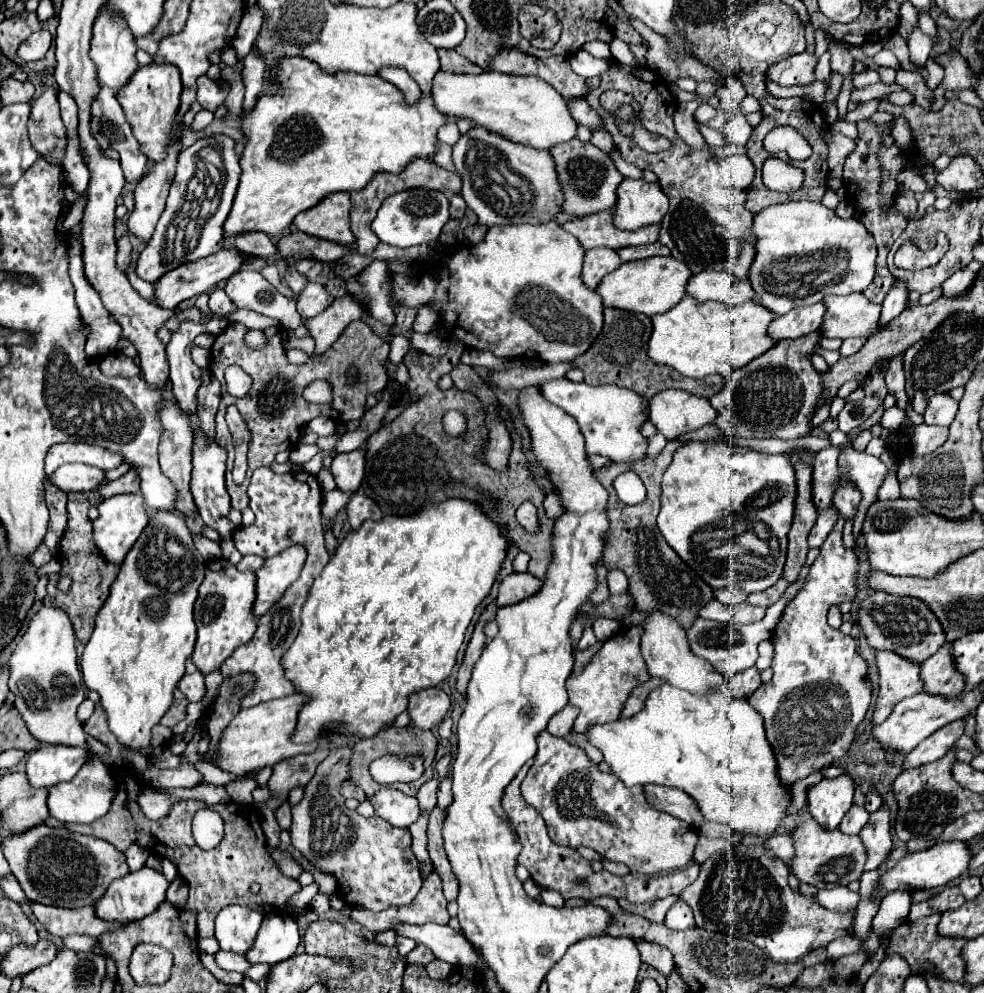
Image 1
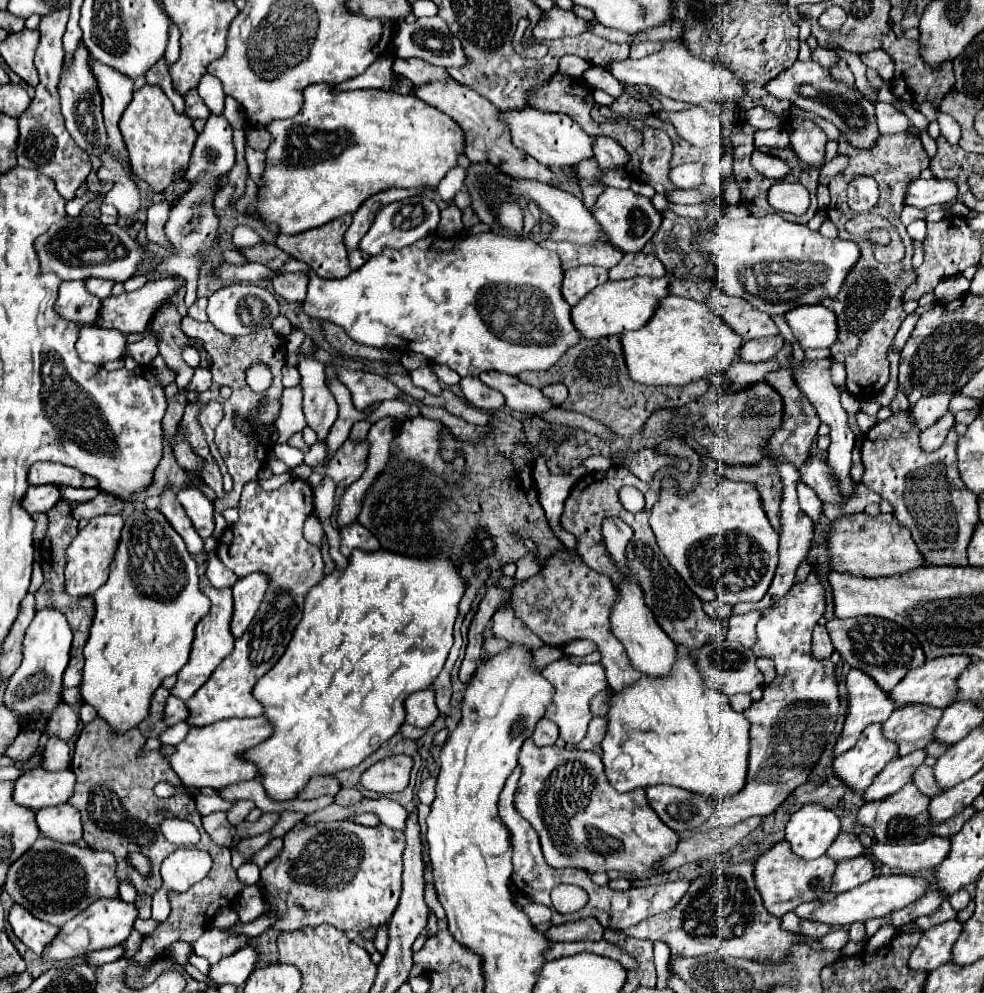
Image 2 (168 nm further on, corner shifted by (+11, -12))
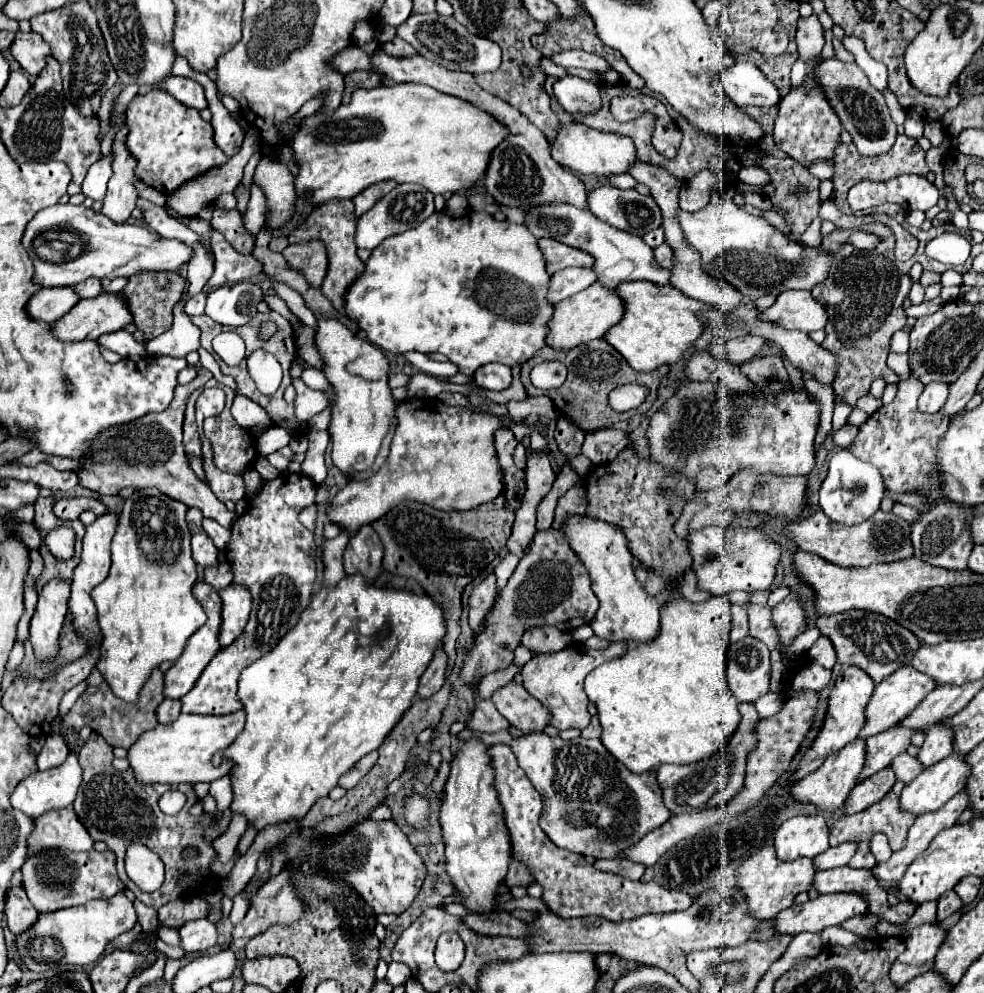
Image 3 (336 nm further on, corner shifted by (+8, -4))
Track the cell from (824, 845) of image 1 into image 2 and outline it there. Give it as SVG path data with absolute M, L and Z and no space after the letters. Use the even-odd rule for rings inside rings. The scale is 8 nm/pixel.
M777 842L771 850L767 850L757 862L755 862L755 886L759 894L763 896L765 908L773 916L783 916L789 910L795 910L803 902L819 900L823 894L831 890L833 884L833 872L837 868L835 860L829 860L829 856L819 856L817 860L801 860L791 848L789 842Z

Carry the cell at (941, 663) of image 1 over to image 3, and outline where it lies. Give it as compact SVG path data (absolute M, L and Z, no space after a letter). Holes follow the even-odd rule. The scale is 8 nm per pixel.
M892 726L876 736L870 736L866 740L866 762L864 762L864 768L858 776L858 782L862 782L864 776L872 776L878 770L888 768L888 764L894 756L906 752L906 748L910 746L912 734L914 732L908 728Z

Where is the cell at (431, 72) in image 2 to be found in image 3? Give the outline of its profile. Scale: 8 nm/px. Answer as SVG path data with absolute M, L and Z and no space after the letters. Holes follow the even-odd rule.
M394 38L392 42L386 42L380 46L386 54L390 56L396 56L396 58L406 58L406 56L416 56L414 48L408 44L408 42L402 42L400 38Z

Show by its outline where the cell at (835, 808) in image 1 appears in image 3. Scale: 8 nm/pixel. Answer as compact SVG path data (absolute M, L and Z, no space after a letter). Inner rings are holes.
M796 816L786 820L774 836L776 856L792 862L796 858L816 858L828 850L828 826L822 816Z

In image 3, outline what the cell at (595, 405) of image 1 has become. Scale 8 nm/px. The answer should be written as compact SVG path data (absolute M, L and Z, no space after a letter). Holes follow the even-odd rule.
M484 364L474 372L474 382L486 390L504 390L512 382L510 366L506 364Z

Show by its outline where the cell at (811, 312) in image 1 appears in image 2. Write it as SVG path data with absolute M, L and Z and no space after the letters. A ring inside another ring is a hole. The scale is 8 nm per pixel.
M769 336L769 338L757 338L743 344L739 358L745 362L767 362L777 356L777 352L785 346L783 336Z

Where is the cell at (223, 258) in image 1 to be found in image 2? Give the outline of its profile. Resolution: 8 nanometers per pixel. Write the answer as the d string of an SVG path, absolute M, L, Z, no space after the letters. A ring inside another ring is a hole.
M159 278L153 282L147 282L143 288L135 290L135 292L123 292L121 296L109 296L103 300L103 308L101 308L101 316L97 320L97 326L103 328L115 328L123 334L131 334L131 332L145 332L147 326L151 324L153 316L157 310L161 310L161 306L165 306L175 294L177 290L185 286L185 278Z

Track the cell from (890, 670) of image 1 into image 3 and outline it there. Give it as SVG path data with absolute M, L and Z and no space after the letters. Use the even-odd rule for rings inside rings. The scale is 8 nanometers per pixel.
M848 666L848 668L844 670L844 674L836 678L834 688L832 688L832 692L830 692L830 696L828 696L828 710L826 710L824 724L822 724L818 736L814 738L812 746L804 752L804 756L802 756L802 760L800 760L798 768L796 768L796 772L792 774L792 780L790 780L790 782L796 782L796 780L808 776L808 774L814 772L818 766L822 766L828 756L836 754L836 752L838 752L840 748L844 748L848 742L856 740L858 732L860 732L862 726L864 726L864 708L866 708L866 704L868 704L868 698L872 696L872 688L874 688L872 678L870 678L864 670L860 670L860 668L856 668L856 666Z

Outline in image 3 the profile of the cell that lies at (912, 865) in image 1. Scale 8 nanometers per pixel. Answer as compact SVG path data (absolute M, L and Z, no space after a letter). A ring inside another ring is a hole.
M824 894L804 904L792 904L776 914L772 928L776 934L796 936L800 932L822 932L828 926L838 926L844 920L858 916L866 910L864 896L858 894Z

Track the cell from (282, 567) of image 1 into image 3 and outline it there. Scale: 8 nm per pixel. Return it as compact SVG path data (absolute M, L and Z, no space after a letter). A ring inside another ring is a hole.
M230 584L228 588L220 590L220 600L222 600L222 622L220 622L218 642L222 648L226 648L242 634L250 616L252 598L246 588Z

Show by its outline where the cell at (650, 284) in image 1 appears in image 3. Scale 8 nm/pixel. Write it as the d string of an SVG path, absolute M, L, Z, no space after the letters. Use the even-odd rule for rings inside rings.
M596 282L596 284L588 286L584 292L578 292L576 296L554 304L554 316L548 322L546 344L554 350L568 350L568 348L586 344L588 340L602 338L608 328L618 324L622 314L624 314L622 300L612 290L608 290L606 286Z

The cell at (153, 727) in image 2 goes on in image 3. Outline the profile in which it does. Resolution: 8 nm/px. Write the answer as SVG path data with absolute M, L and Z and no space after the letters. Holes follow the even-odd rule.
M156 668L152 670L152 676L146 680L144 688L140 690L140 696L136 702L128 704L124 700L120 700L118 696L112 694L112 690L108 688L108 684L100 684L100 686L90 686L78 700L76 704L70 708L70 712L62 718L62 726L60 726L60 734L66 734L68 730L74 730L74 734L80 734L80 730L84 726L92 728L92 732L100 734L110 746L122 746L122 748L130 748L136 742L136 736L140 736L146 730L152 730L158 722L154 716L156 706L164 700L162 696L162 688L164 688L164 674Z

